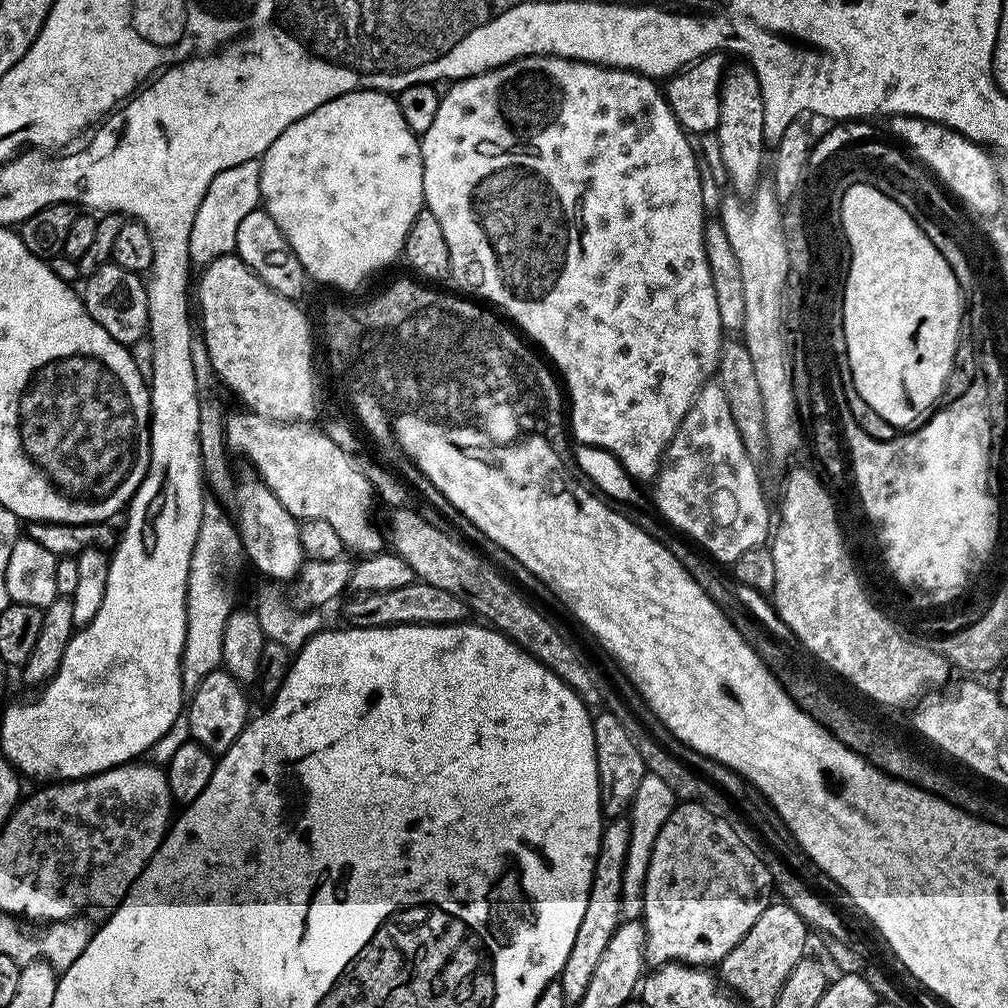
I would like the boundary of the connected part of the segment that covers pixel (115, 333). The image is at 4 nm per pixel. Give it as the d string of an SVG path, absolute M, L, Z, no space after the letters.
M112 264L94 270L83 284L84 308L90 318L94 318L94 322L98 322L98 326L102 326L106 334L110 334L110 338L129 346L145 339L148 330L148 289L137 273L122 270L122 266Z

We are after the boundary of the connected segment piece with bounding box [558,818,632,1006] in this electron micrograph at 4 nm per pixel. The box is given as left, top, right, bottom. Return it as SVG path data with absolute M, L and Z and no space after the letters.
M612 818L601 827L600 845L594 862L594 874L590 882L590 894L586 898L586 910L582 914L582 923L578 925L578 934L574 938L574 946L570 946L570 956L562 966L558 983L566 1002L574 1006L586 994L586 986L590 986L590 977L594 974L594 966L598 958L606 951L606 942L614 934L617 925L622 922L620 911L620 894L622 892L622 874L626 866L626 854L630 846L631 823L624 818Z

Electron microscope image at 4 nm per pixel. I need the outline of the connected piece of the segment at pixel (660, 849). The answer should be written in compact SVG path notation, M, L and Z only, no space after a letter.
M680 802L677 803L676 809L670 814L670 818L666 822L666 826L662 826L662 830L658 830L658 838L654 842L654 850L650 854L650 866L646 870L646 878L644 879L644 911L642 913L642 923L644 925L644 963L652 968L660 968L664 964L690 964L693 966L716 966L719 965L722 958L726 958L726 954L730 954L730 950L734 950L734 946L738 946L738 942L742 942L742 938L746 938L746 934L750 930L750 926L754 926L754 922L758 922L758 918L762 914L762 910L766 910L770 901L774 896L774 887L771 874L768 873L768 867L765 864L765 857L754 854L749 846L746 846L740 837L739 831L734 827L731 828L722 817L716 812L711 812L708 808L703 808L705 805L700 802Z

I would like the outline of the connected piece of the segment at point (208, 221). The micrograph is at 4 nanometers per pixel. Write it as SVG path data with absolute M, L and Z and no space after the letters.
M260 160L239 163L218 174L206 190L190 228L188 253L193 267L205 268L219 257L231 255L236 249L239 223L247 214L254 212L260 203Z

